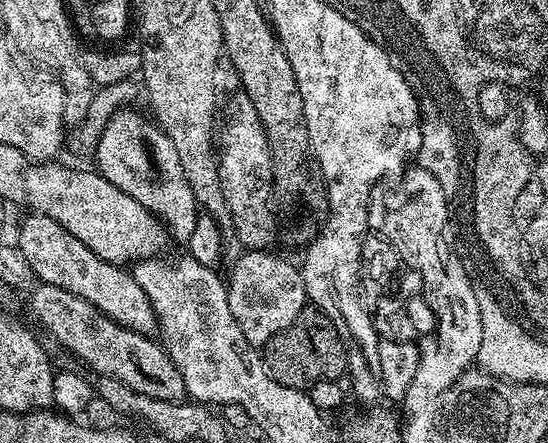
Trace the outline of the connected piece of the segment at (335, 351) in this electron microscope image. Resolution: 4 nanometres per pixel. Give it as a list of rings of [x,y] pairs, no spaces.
[[[315,306],[305,307],[302,314],[286,330],[282,330],[266,345],[266,363],[272,377],[291,388],[305,390],[323,380],[340,380],[348,368],[345,337],[336,321]]]

